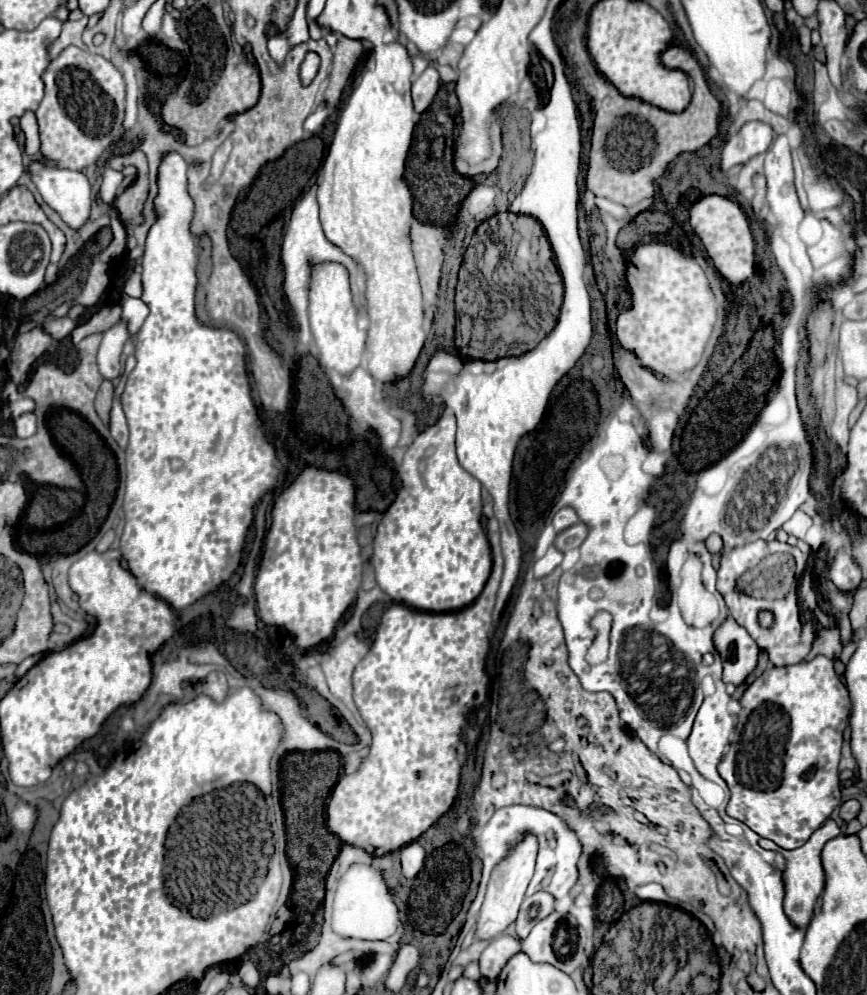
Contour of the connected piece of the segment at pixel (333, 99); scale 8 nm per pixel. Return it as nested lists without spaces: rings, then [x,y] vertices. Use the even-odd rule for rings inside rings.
[[[342,35],[338,37],[338,45],[334,49],[334,61],[332,61],[332,73],[330,73],[330,83],[324,93],[324,101],[334,107],[340,101],[340,93],[362,53],[362,43],[354,39],[344,39]]]

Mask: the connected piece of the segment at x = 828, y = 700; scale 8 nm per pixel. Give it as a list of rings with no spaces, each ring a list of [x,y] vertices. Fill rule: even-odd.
[[[818,655],[814,657],[812,661],[808,663],[798,663],[798,665],[790,665],[790,667],[768,667],[742,695],[740,699],[740,705],[742,705],[742,711],[738,715],[738,723],[736,723],[736,731],[734,731],[734,741],[730,743],[728,747],[728,755],[720,761],[720,767],[718,767],[718,773],[720,777],[728,783],[730,787],[730,801],[728,801],[728,807],[726,807],[726,813],[742,823],[746,823],[754,833],[758,833],[760,837],[766,837],[770,841],[774,841],[778,847],[782,849],[796,849],[796,847],[802,847],[810,835],[822,827],[826,823],[826,819],[830,817],[830,813],[840,805],[840,779],[838,779],[838,761],[840,761],[840,747],[842,747],[842,733],[846,729],[846,723],[848,723],[848,717],[850,717],[850,697],[848,697],[848,691],[844,687],[844,683],[840,681],[840,677],[836,675],[834,667],[832,667],[832,661]]]

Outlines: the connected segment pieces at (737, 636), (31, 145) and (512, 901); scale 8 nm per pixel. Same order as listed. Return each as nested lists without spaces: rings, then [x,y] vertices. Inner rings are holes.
[[[728,617],[714,633],[714,645],[724,663],[724,683],[740,685],[754,671],[758,661],[758,645],[732,617]]]
[[[28,111],[20,117],[20,129],[26,135],[26,151],[38,151],[38,147],[40,147],[38,127],[36,127],[36,117],[32,111]]]
[[[526,833],[516,845],[510,847],[508,857],[504,857],[494,867],[490,883],[488,883],[484,905],[480,909],[480,919],[478,919],[478,929],[476,929],[478,939],[494,939],[494,937],[502,935],[510,923],[516,921],[520,905],[522,905],[526,889],[528,889],[528,883],[534,875],[536,855],[538,855],[538,839],[534,833]]]

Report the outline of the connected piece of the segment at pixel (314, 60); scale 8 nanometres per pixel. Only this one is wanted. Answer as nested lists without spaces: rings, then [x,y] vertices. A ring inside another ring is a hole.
[[[308,53],[306,55],[306,59],[304,59],[302,67],[300,67],[300,75],[302,75],[302,83],[304,85],[308,85],[314,79],[314,75],[318,71],[318,63],[320,63],[320,59],[318,59],[316,53]]]

